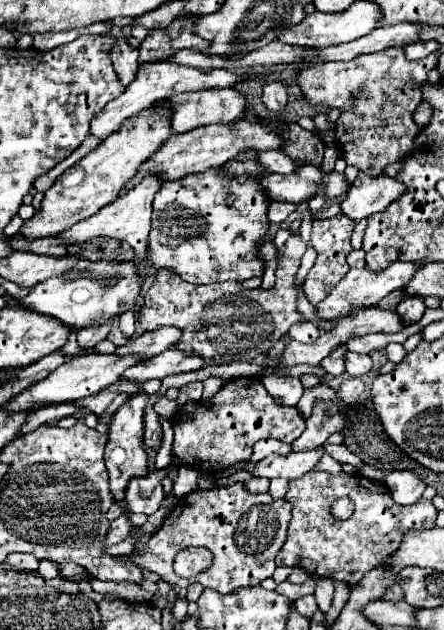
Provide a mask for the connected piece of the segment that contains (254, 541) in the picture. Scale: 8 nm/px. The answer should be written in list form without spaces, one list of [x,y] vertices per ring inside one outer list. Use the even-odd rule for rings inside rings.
[[[241,481],[229,487],[213,487],[207,491],[197,489],[179,497],[161,529],[149,539],[147,553],[137,555],[133,551],[129,559],[139,567],[157,573],[171,587],[187,588],[191,581],[197,581],[219,593],[231,593],[239,587],[259,585],[263,579],[273,575],[277,569],[275,555],[285,543],[289,519],[291,503],[287,503],[287,499],[275,499],[269,491],[257,495],[249,493]],[[185,545],[205,545],[215,555],[211,567],[191,581],[177,577],[171,569],[177,551]]]

